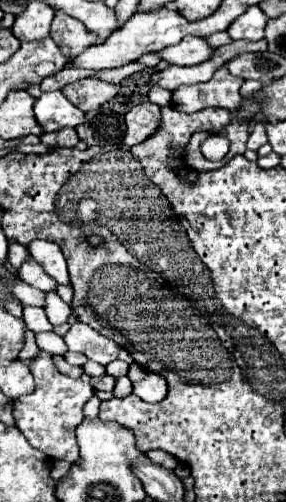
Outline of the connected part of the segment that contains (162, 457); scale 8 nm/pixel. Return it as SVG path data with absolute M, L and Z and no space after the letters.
M153 449L153 451L147 451L147 457L154 463L160 464L170 471L174 471L175 466L177 466L179 463L179 461L175 459L173 455L169 455L167 451L161 451L161 449Z

